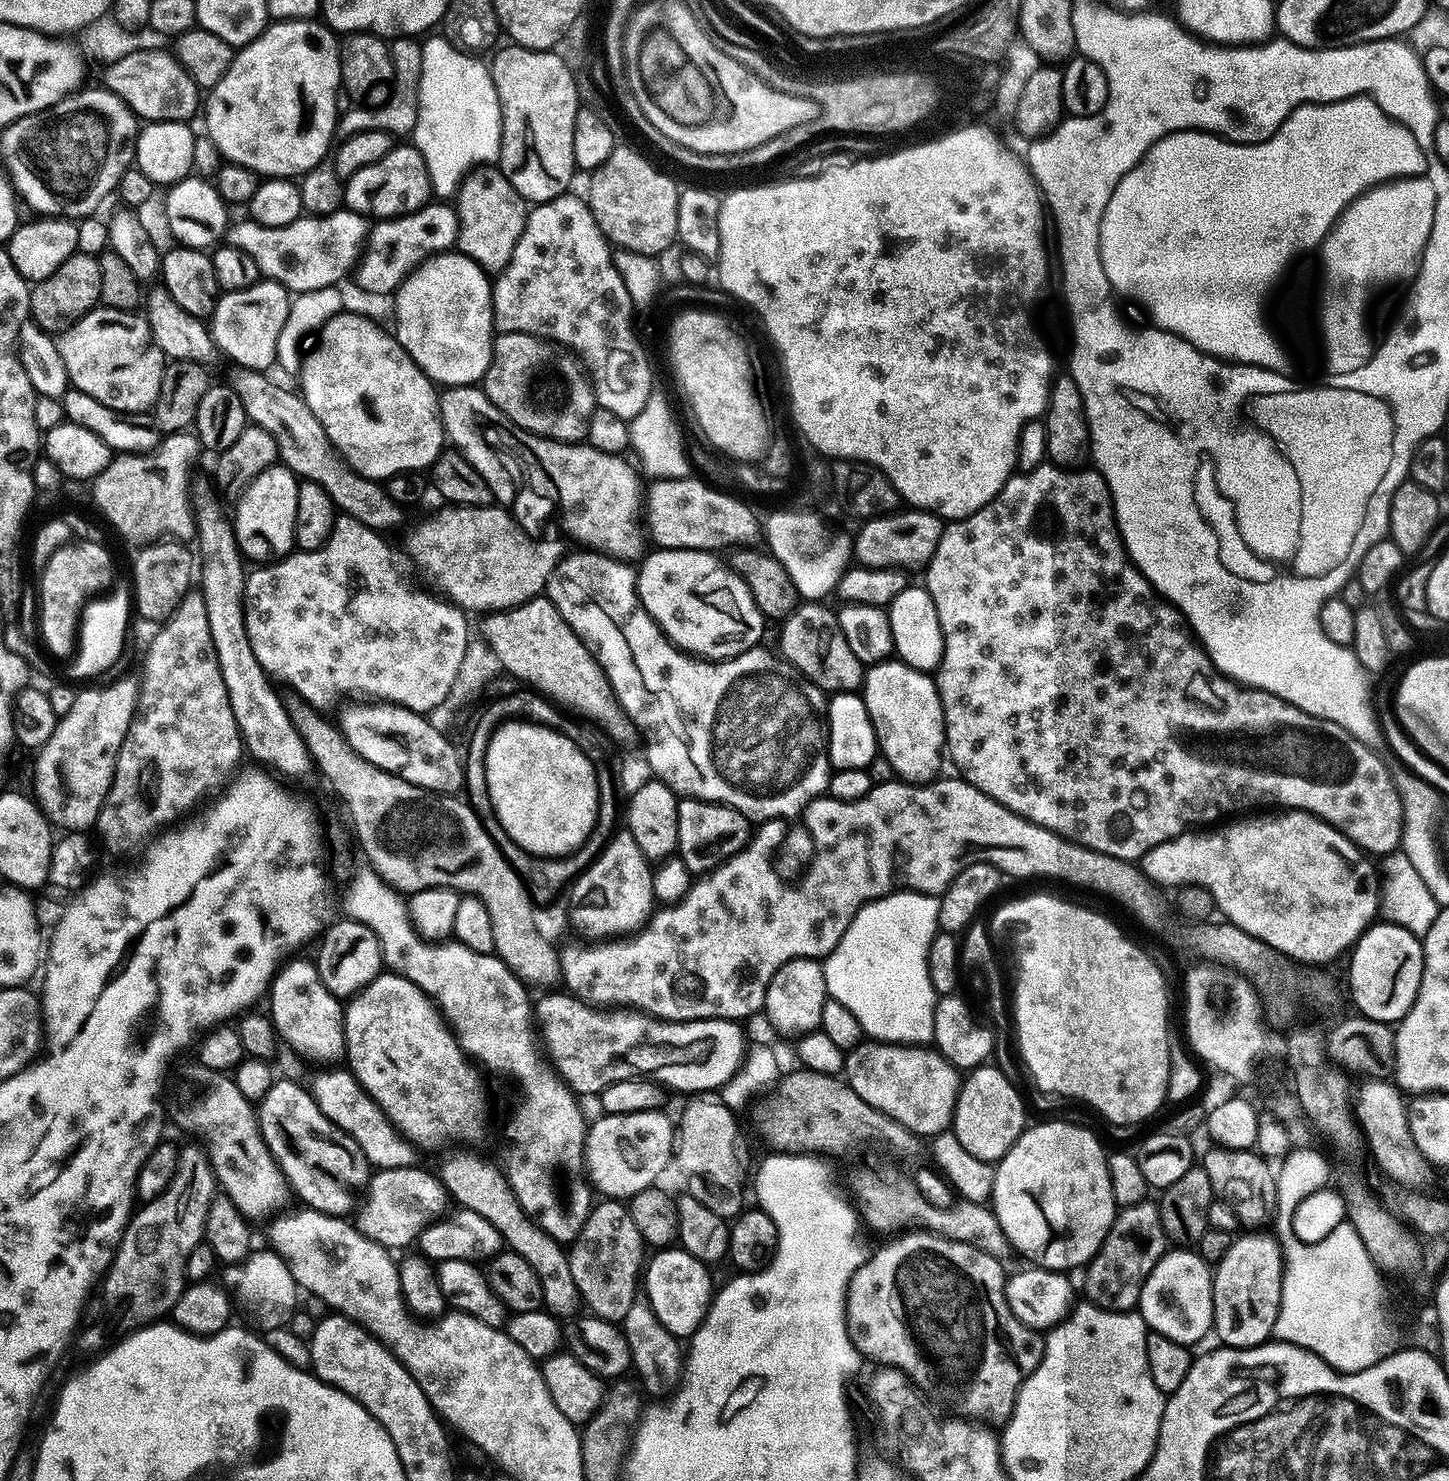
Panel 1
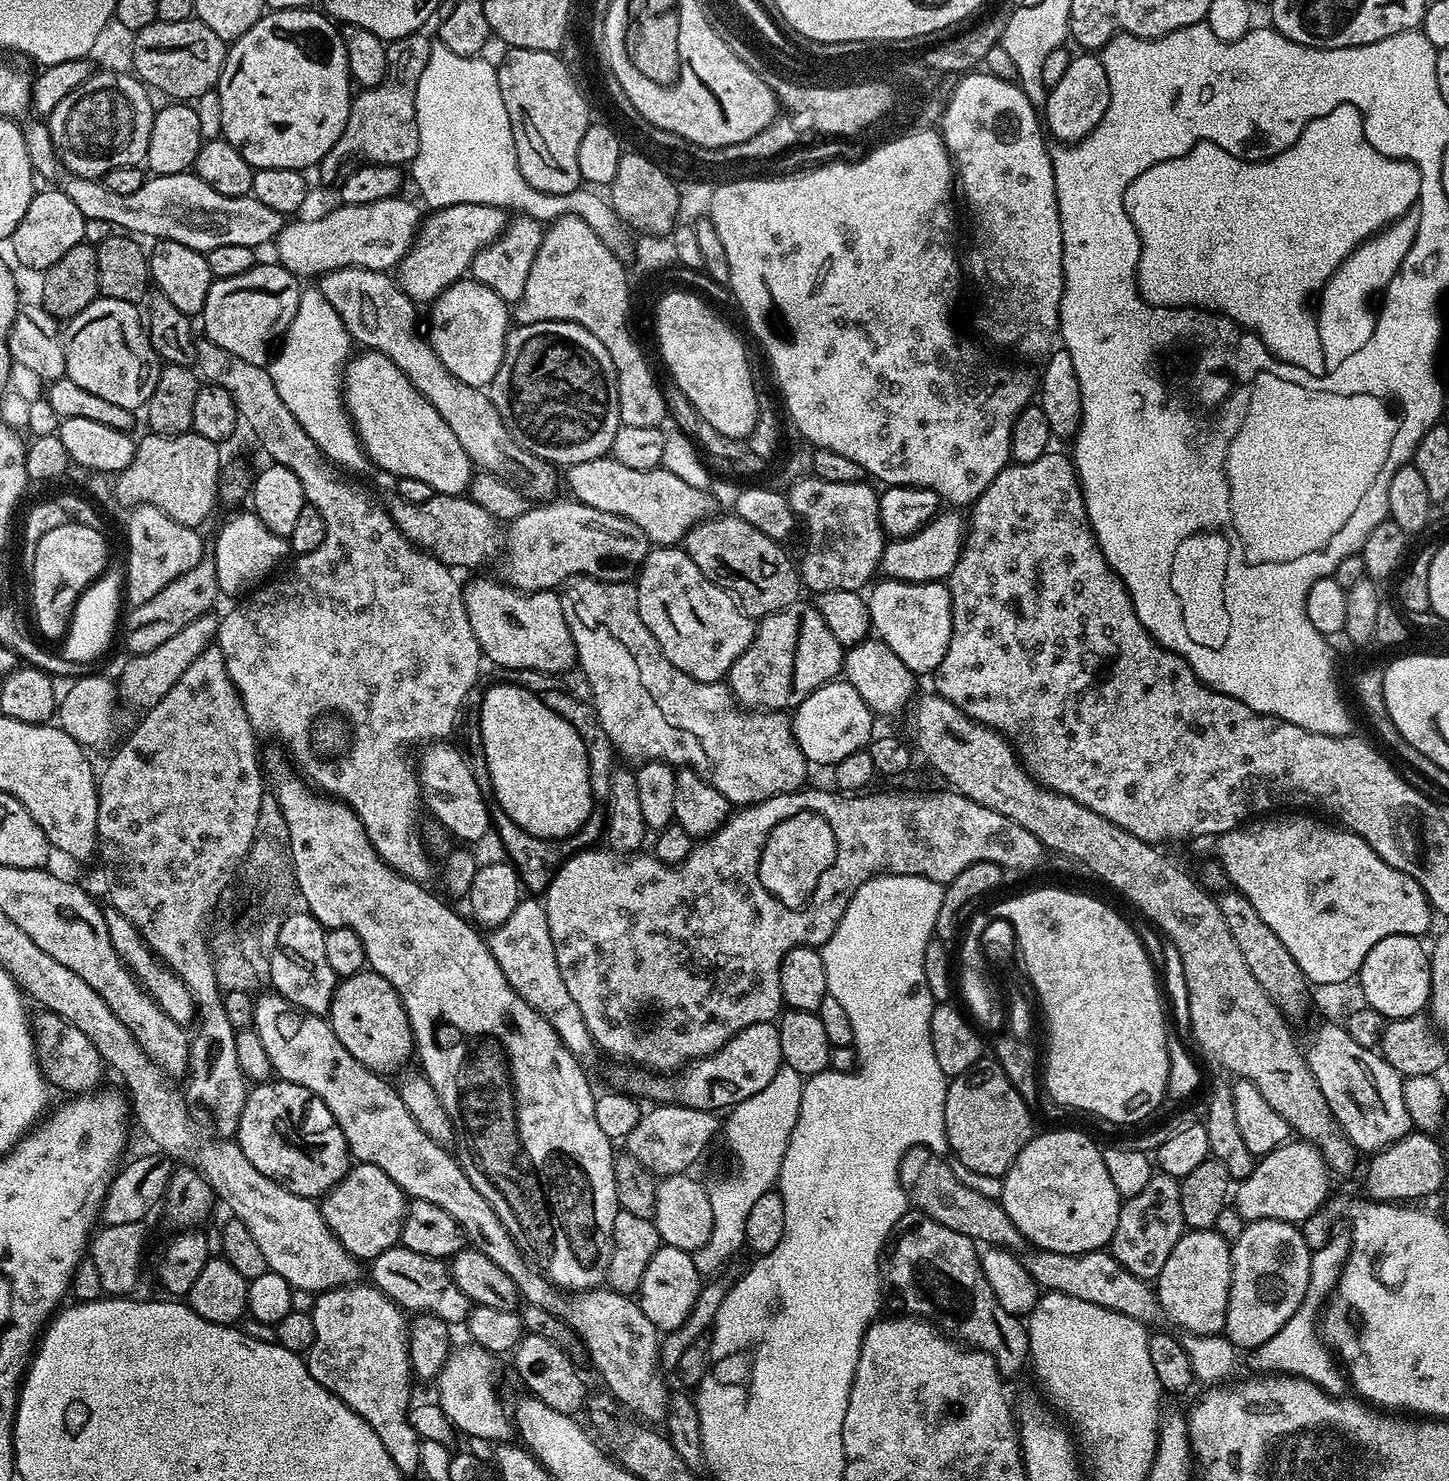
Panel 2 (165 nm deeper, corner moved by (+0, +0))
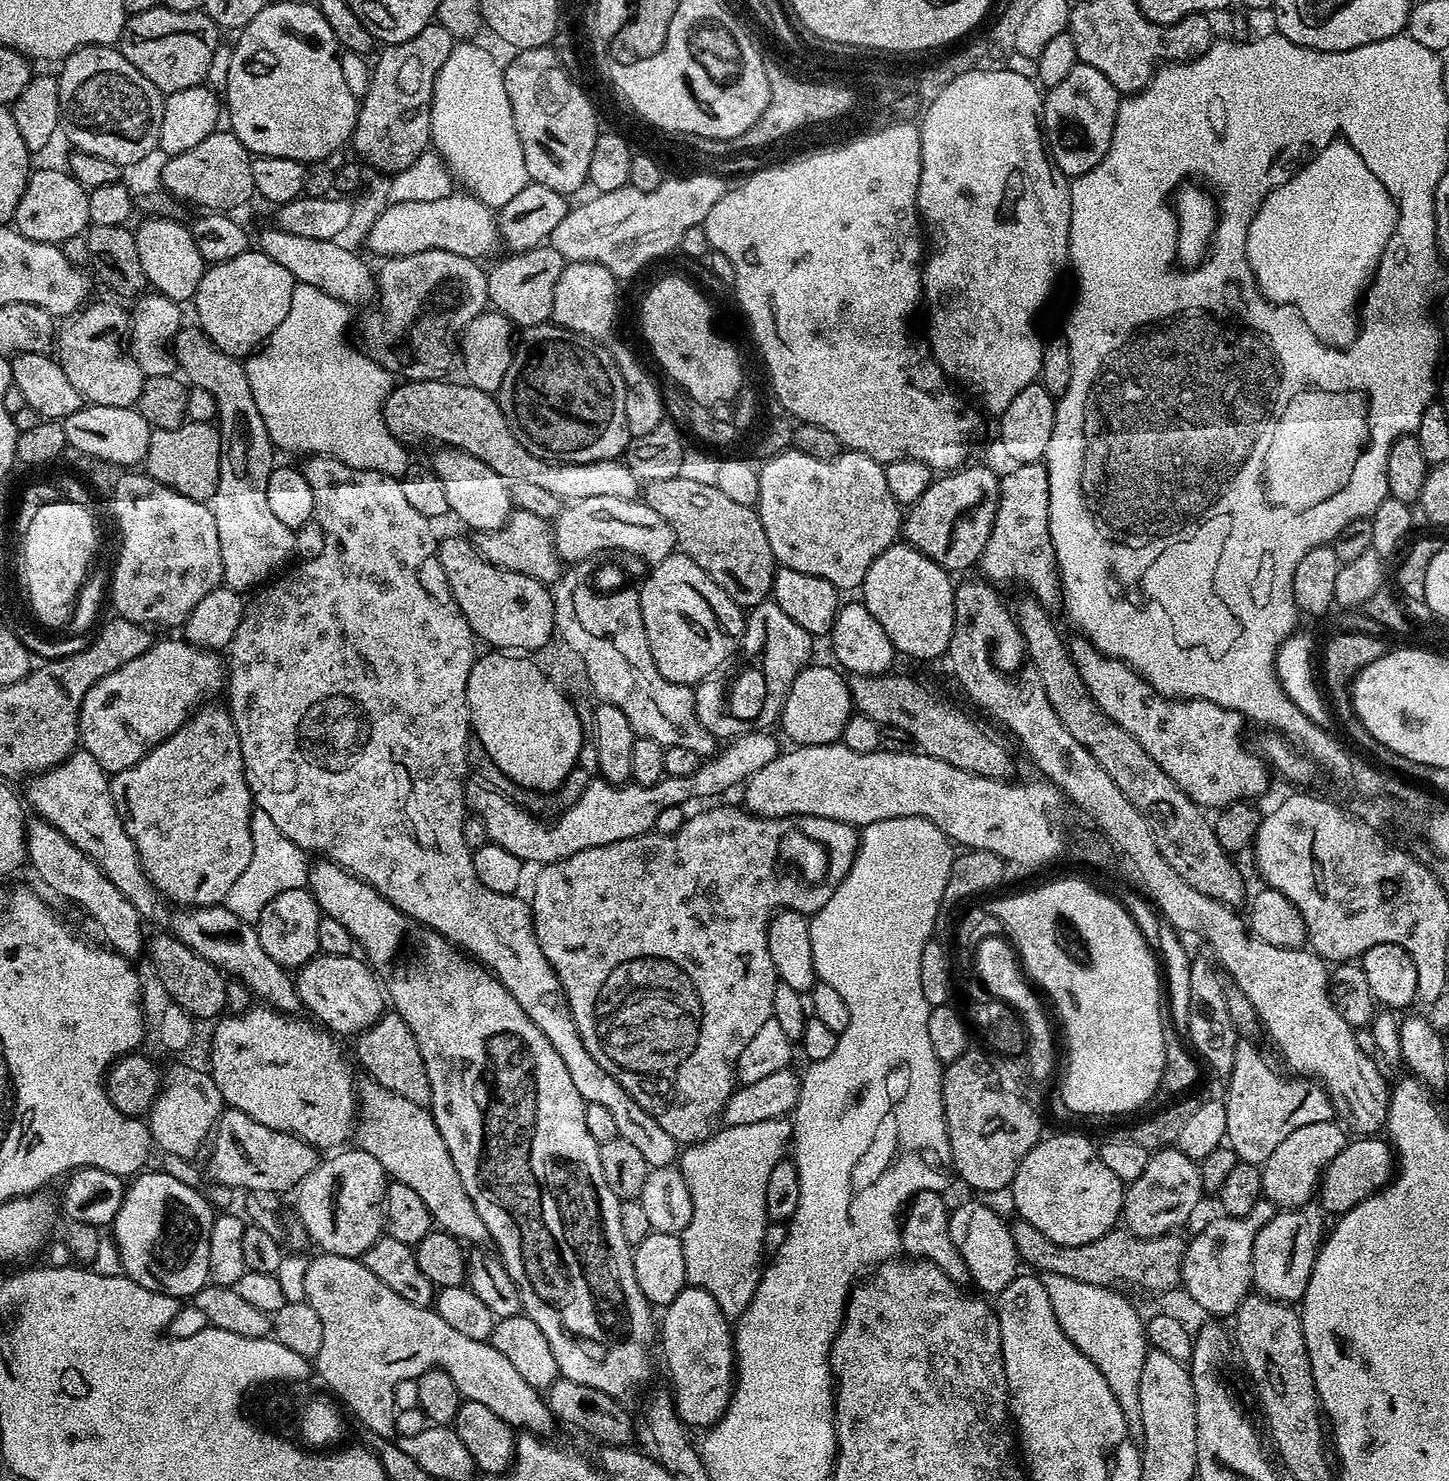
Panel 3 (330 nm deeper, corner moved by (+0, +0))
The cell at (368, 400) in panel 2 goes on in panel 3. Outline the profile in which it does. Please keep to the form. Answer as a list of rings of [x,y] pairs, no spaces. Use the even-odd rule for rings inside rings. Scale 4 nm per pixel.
[[[441,447],[430,459],[430,467],[442,478],[448,511],[457,516],[473,533],[498,530],[514,511],[509,481],[503,480],[486,462],[461,452],[459,448]]]

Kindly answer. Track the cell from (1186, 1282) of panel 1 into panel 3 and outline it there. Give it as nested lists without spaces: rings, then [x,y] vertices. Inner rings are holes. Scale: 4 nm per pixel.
[[[1261,1198],[1250,1210],[1250,1214],[1245,1216],[1226,1216],[1217,1215],[1217,1220],[1212,1220],[1193,1240],[1187,1241],[1184,1250],[1184,1265],[1180,1268],[1180,1279],[1182,1281],[1183,1291],[1188,1291],[1188,1296],[1200,1308],[1205,1308],[1209,1312],[1209,1317],[1224,1318],[1220,1316],[1231,1317],[1239,1310],[1240,1304],[1250,1294],[1252,1288],[1252,1251],[1254,1250],[1254,1238],[1266,1222],[1276,1215],[1278,1209],[1275,1204],[1269,1200]]]

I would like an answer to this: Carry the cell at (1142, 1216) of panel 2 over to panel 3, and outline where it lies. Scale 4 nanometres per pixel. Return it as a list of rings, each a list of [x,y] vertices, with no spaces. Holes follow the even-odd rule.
[[[1175,1146],[1153,1151],[1146,1162],[1146,1171],[1124,1189],[1123,1227],[1142,1238],[1175,1233],[1179,1229],[1176,1227],[1191,1218],[1192,1211],[1205,1196],[1197,1161],[1182,1154]]]

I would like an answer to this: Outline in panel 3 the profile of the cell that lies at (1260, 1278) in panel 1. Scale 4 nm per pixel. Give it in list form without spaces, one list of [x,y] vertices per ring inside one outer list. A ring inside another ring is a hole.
[[[1280,1210],[1258,1230],[1252,1251],[1252,1288],[1261,1296],[1285,1302],[1300,1302],[1310,1282],[1318,1251],[1318,1236],[1304,1210]]]

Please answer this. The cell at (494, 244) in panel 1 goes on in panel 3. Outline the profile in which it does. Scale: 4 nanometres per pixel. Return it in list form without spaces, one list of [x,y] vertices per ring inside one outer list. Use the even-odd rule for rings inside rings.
[[[541,246],[505,257],[505,260],[498,261],[493,268],[487,269],[489,305],[511,320],[520,330],[549,323],[554,302],[554,286],[566,263],[564,256],[550,246]]]

